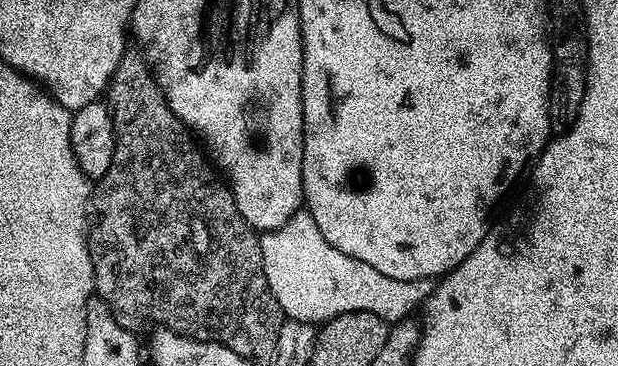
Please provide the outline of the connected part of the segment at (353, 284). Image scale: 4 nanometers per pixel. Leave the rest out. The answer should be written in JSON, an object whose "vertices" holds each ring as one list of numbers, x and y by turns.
{"vertices":[[305,209,276,230,265,232,260,242,266,280,287,320,321,325,340,313,363,311,376,313,376,317,393,325,411,318,434,291,433,279,396,281,396,277,388,277,372,269,372,265,340,253,340,249,324,241,316,221]]}

